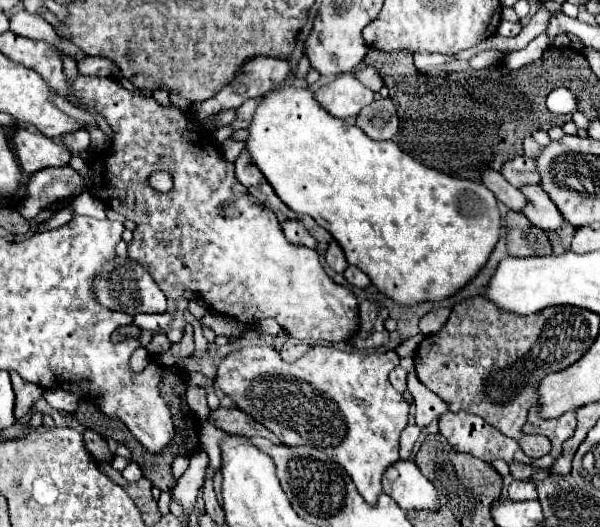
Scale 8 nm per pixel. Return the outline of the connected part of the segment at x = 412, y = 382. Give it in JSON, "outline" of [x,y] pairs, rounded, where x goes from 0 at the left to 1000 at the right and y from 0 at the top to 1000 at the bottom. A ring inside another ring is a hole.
{"outline":[[[692,708],[678,712],[678,738],[688,750],[688,761],[695,769],[692,795],[698,810],[712,810],[722,795],[735,795],[745,784],[745,765],[735,761],[728,750],[722,750],[705,727],[698,727]]]}

